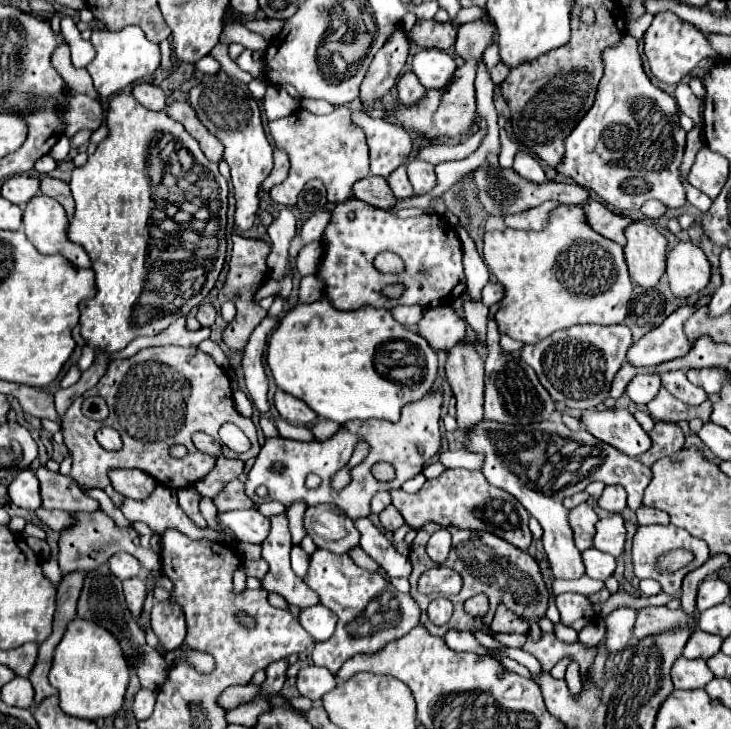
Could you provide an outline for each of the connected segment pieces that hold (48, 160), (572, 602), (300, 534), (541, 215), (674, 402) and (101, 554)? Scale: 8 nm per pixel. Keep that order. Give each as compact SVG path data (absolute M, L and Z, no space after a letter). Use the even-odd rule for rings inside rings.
M44 155L44 157L40 157L38 161L36 161L36 165L34 165L34 171L38 171L40 175L48 175L52 169L56 169L56 161L50 157L50 155Z
M580 593L556 595L556 607L560 611L562 623L568 627L574 627L576 631L580 631L586 623L596 619L590 599L586 595L580 595Z
M294 501L288 511L288 523L290 523L290 535L292 535L292 545L300 545L300 541L304 539L306 531L304 531L304 511L306 511L306 503L304 501Z
M546 201L534 209L528 209L528 211L516 213L516 215L506 215L504 223L514 229L544 229L546 217L550 215L550 209L554 209L554 205L560 205L560 203Z
M660 389L658 397L654 401L650 401L646 407L656 421L672 421L672 423L690 421L694 417L700 417L706 423L706 421L710 421L710 409L712 409L708 399L704 403L692 407L692 405L678 401L674 395L666 393L666 389Z
M76 513L74 517L78 517L78 525L74 525L74 529L66 529L66 533L60 535L60 553L58 553L58 565L62 575L74 573L74 571L90 571L96 569L98 565L102 565L102 561L108 561L114 553L118 551L126 551L132 553L144 569L160 569L160 557L158 553L154 553L152 549L142 549L136 547L132 543L132 539L138 537L138 533L134 531L132 525L128 527L118 527L114 523L114 519L110 519L108 515L88 515L88 513Z

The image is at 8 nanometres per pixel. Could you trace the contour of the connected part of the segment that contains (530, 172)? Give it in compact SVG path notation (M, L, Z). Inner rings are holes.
M518 151L512 169L520 177L526 177L526 181L534 181L534 183L544 183L546 181L546 175L544 175L540 163L528 151Z

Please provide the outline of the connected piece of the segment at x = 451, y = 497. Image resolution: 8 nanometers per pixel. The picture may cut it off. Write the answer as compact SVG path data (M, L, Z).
M446 469L440 477L428 479L418 493L404 493L402 489L390 491L392 505L402 513L406 523L412 529L420 529L428 521L436 521L442 527L458 527L458 529L472 529L472 531L488 531L494 533L508 543L522 550L527 550L533 537L529 529L530 515L504 489L490 485L480 471L470 469Z

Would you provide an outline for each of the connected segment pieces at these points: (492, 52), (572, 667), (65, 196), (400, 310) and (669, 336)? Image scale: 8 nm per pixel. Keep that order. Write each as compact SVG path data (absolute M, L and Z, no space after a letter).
M494 33L492 43L490 43L490 45L486 47L486 51L484 51L484 63L488 65L488 69L492 69L498 59L500 59L500 55L498 55L498 35Z
M572 661L568 665L568 671L566 671L566 683L568 683L568 689L572 693L580 693L582 689L582 681L580 681L580 667L576 661Z
M42 177L40 191L42 191L44 195L50 195L52 199L58 199L60 205L64 205L68 217L74 215L74 199L72 199L72 195L70 195L68 183L58 181L58 179L50 179L50 177Z
M412 305L412 307L394 307L392 315L398 323L402 323L404 327L412 327L416 325L422 317L424 317L424 309L420 305Z
M702 297L694 307L680 307L676 309L660 327L646 333L640 341L636 341L628 353L626 361L634 367L652 367L660 365L678 357L684 357L690 351L690 343L684 335L684 323L692 315L692 311L704 303L708 303L708 297Z

